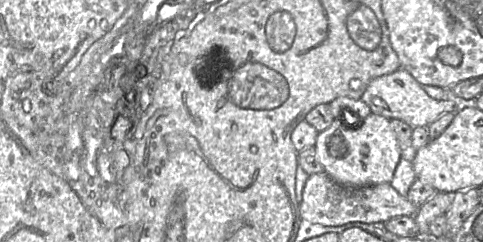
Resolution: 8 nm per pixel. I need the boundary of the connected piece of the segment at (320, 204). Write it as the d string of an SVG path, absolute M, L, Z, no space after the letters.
M327 173L310 175L305 183L299 205L300 221L323 226L342 226L350 222L385 223L399 216L414 216L419 207L401 196L390 183L352 187L332 181Z

